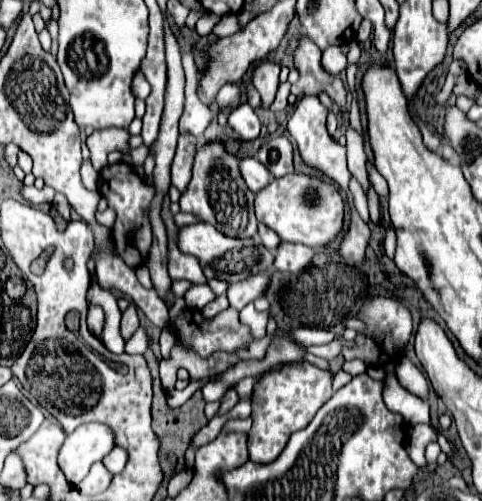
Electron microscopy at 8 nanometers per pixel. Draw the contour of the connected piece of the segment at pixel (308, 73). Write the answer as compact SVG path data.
M310 38L300 40L300 46L294 56L300 80L294 86L294 94L318 96L320 92L326 92L340 108L340 112L346 112L346 88L342 84L342 76L328 76L320 64L320 56L320 48Z

